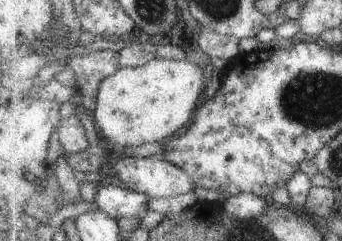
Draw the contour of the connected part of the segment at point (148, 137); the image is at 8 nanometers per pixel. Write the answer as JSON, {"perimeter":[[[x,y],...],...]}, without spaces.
{"perimeter":[[[152,60],[149,64],[137,68],[121,68],[118,73],[107,77],[100,86],[96,109],[89,114],[88,120],[94,131],[101,131],[107,140],[121,146],[139,148],[144,144],[165,143],[172,139],[179,129],[194,119],[199,110],[199,99],[206,89],[209,70],[201,69],[195,63],[185,60]]]}

